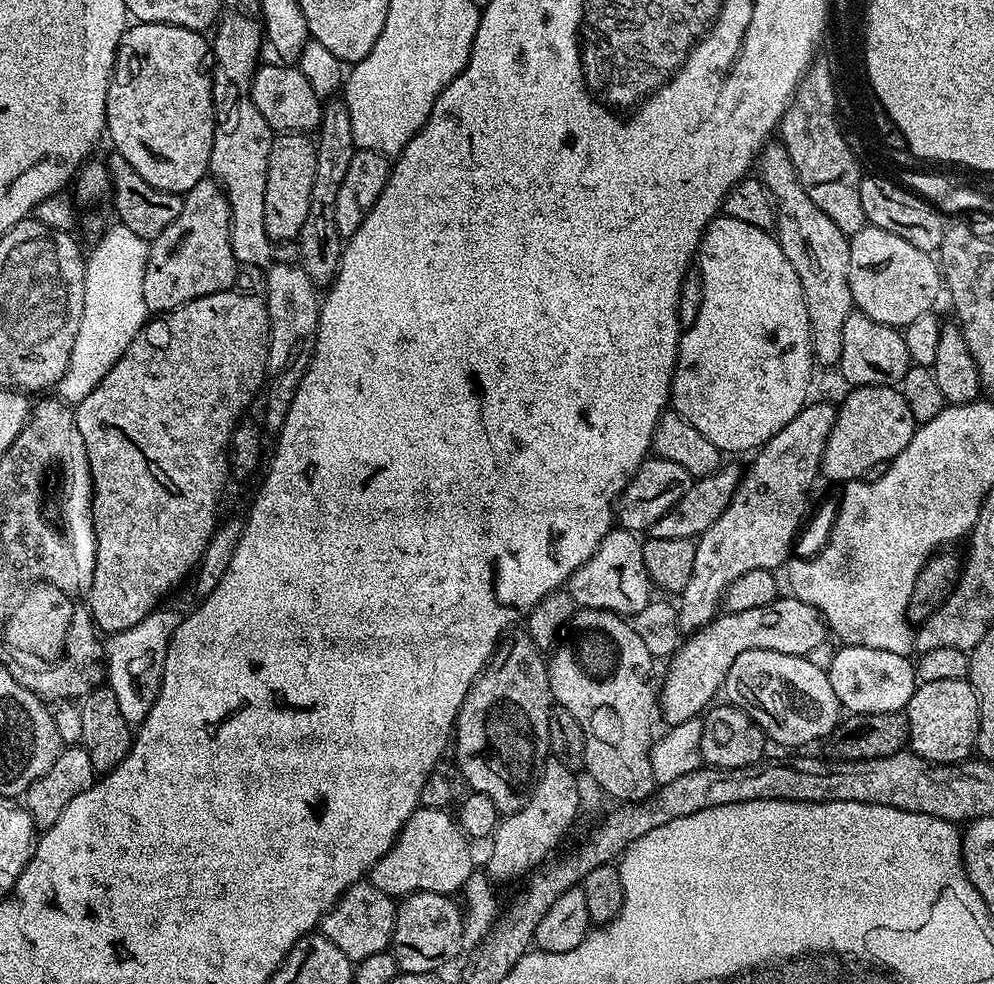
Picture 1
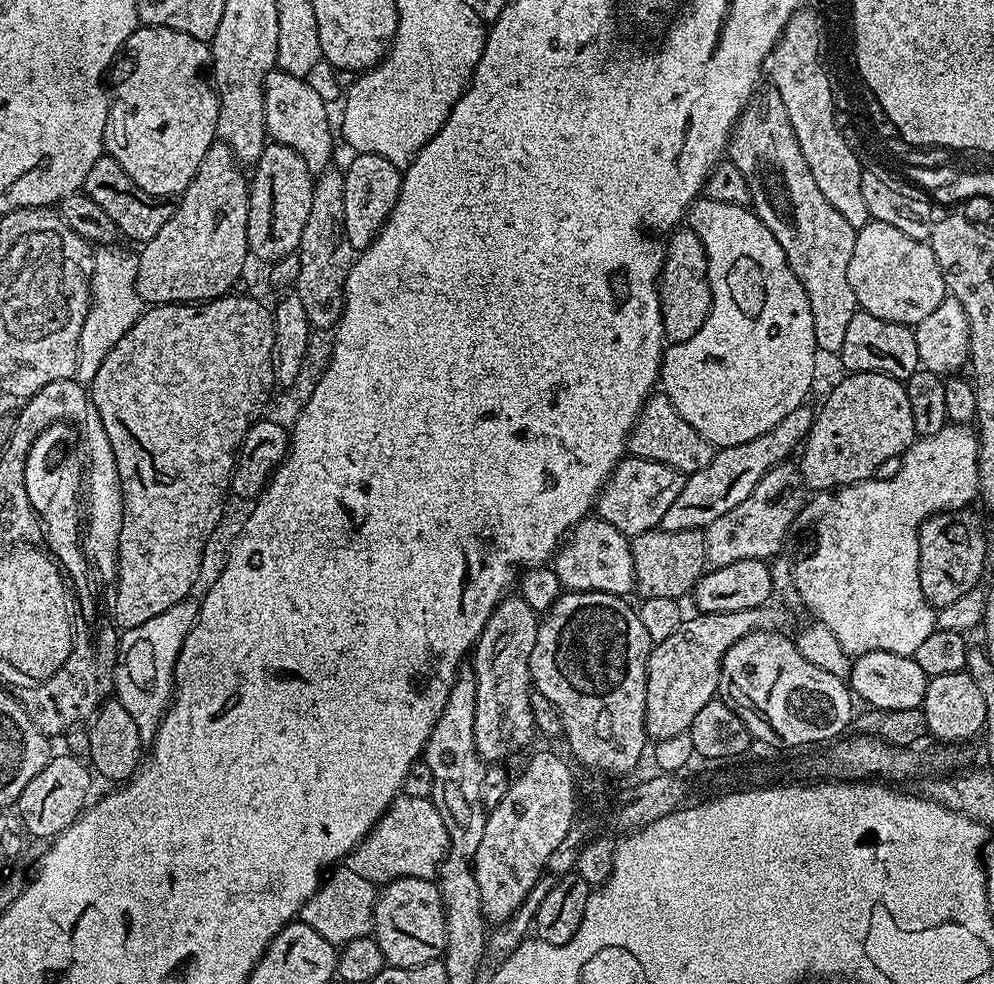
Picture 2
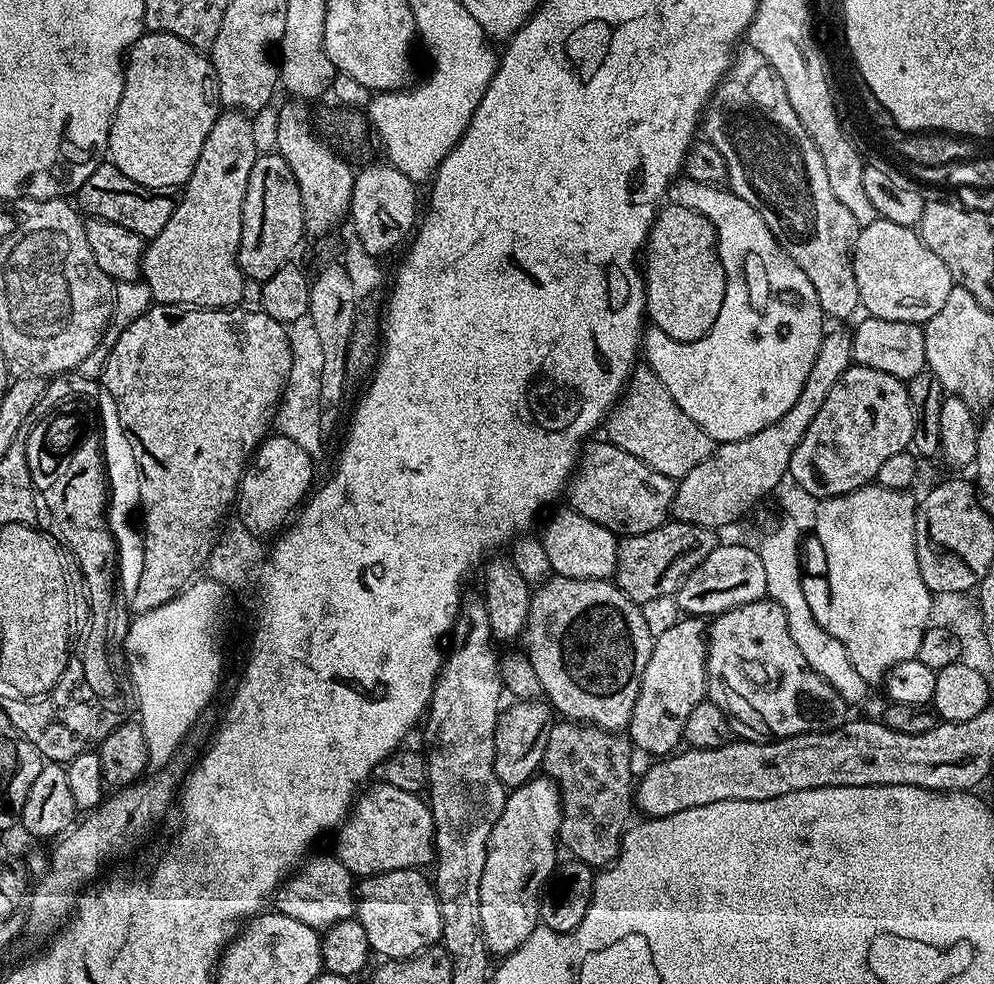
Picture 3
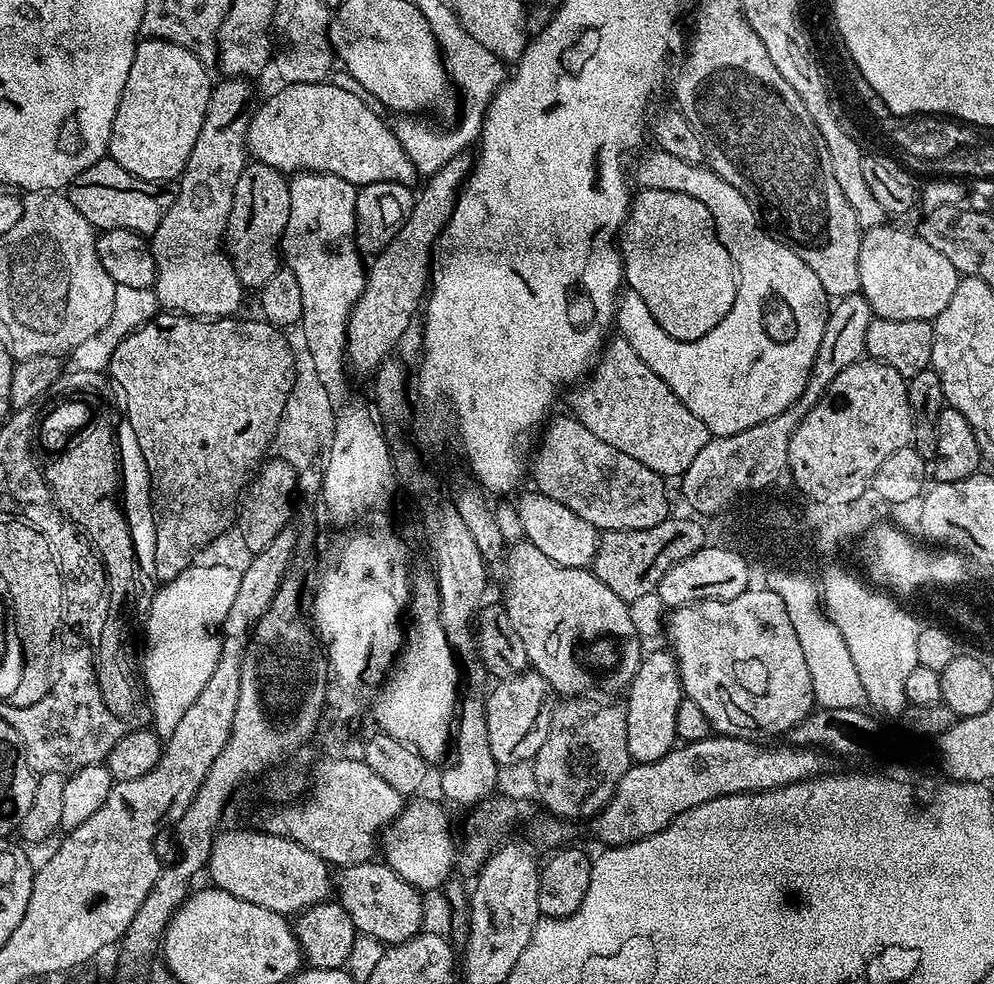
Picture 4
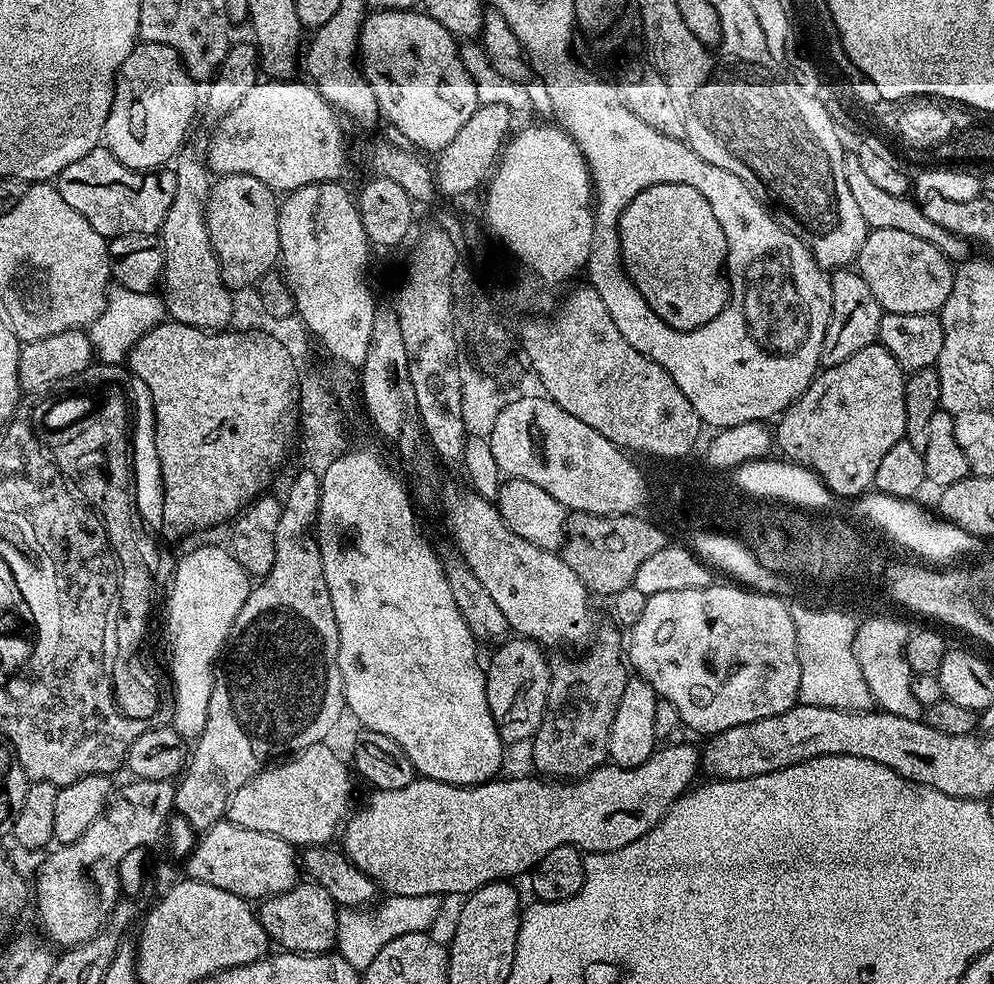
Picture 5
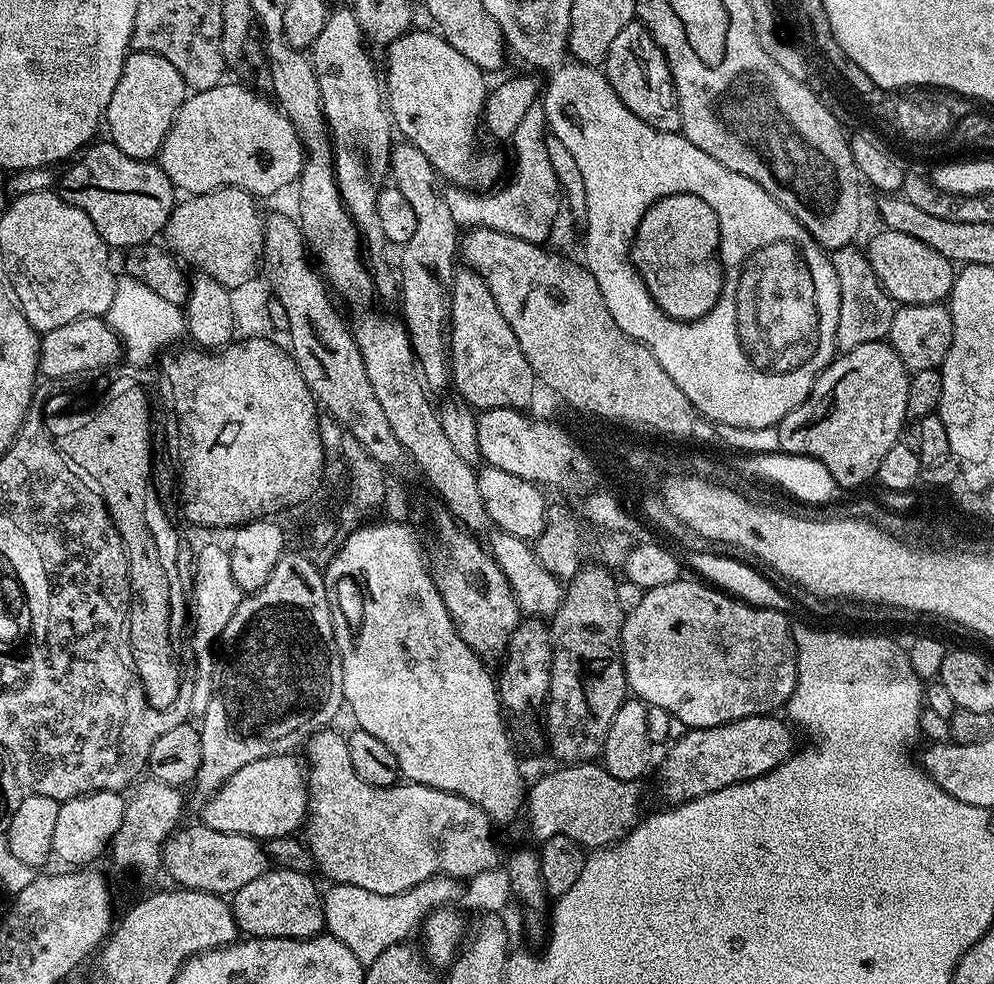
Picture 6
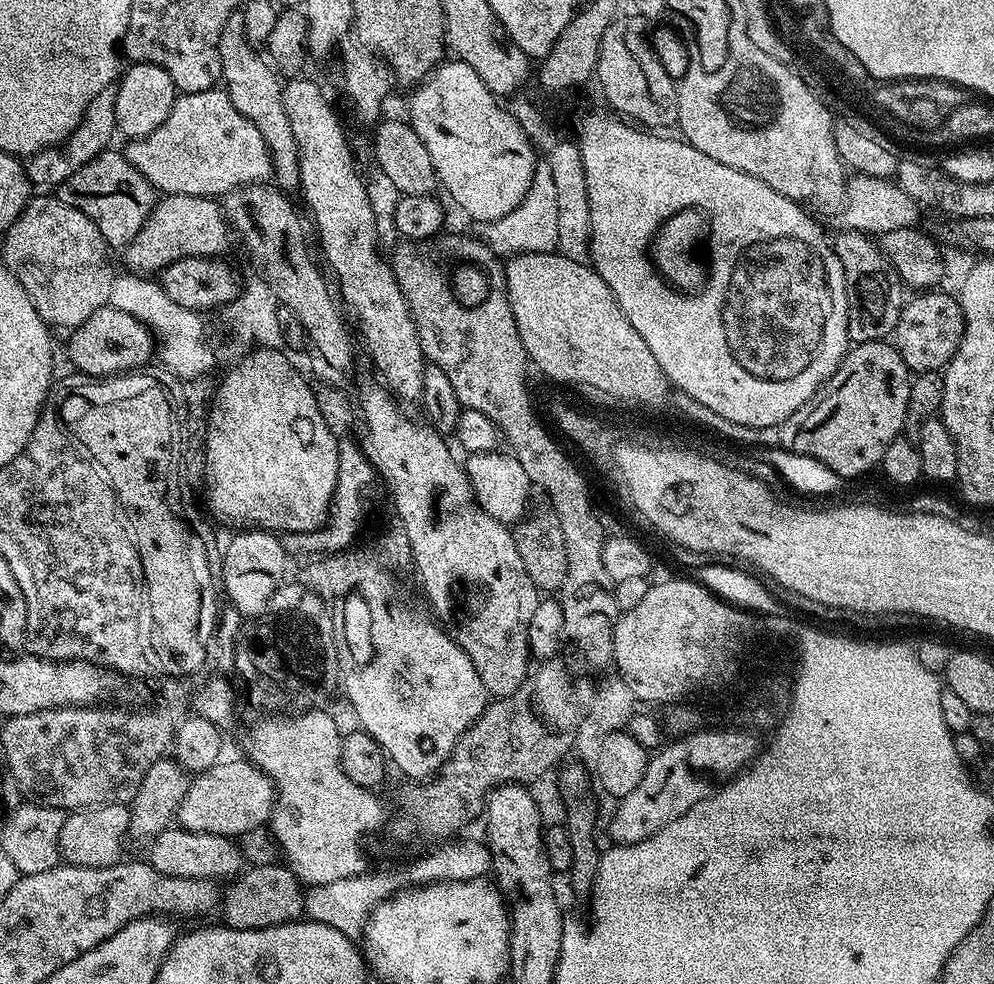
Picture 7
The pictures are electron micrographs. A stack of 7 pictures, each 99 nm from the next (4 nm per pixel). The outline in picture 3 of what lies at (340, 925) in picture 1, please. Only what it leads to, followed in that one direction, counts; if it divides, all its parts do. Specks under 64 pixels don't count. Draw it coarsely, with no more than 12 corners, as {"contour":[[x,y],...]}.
{"contour":[[312,854],[281,883],[275,911],[327,930],[355,917],[357,881]]}

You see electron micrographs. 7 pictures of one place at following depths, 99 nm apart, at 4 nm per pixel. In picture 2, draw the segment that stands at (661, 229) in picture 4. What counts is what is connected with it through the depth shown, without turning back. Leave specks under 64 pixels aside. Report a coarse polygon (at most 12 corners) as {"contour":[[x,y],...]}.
{"contour":[[697,234],[669,237],[658,281],[669,343],[689,341],[712,305]]}

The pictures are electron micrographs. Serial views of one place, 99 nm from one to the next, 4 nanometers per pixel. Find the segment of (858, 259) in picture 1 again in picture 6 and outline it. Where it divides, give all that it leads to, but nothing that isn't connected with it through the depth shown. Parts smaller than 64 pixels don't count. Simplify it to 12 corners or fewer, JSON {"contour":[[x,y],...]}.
{"contour":[[884,228],[866,245],[897,305],[947,301],[956,281],[934,246]]}

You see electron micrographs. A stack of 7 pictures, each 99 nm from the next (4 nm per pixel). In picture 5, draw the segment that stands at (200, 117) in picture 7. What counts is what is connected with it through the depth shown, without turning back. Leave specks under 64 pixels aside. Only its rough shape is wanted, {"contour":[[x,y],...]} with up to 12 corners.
{"contour":[[265,79],[215,121],[220,176],[273,192],[340,182],[341,113],[311,83]]}

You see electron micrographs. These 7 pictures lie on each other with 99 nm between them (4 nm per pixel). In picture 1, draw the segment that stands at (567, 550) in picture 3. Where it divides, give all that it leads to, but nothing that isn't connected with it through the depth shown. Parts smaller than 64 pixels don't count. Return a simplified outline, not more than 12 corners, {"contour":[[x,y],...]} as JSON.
{"contour":[[619,526],[568,579],[580,608],[631,618],[654,596],[641,537]]}

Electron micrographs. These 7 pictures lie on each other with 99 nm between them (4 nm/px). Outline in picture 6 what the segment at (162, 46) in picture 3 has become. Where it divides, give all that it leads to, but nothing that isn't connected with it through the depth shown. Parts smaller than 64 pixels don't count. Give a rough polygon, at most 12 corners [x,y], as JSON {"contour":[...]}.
{"contour":[[129,51],[104,112],[130,158],[159,153],[184,79],[153,52]]}

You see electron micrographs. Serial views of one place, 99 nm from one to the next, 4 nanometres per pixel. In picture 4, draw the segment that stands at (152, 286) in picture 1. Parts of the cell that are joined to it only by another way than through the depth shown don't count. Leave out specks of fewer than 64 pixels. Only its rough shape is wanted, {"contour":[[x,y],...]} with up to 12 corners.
{"contour":[[221,81],[150,236],[157,305],[232,318],[253,81]]}

